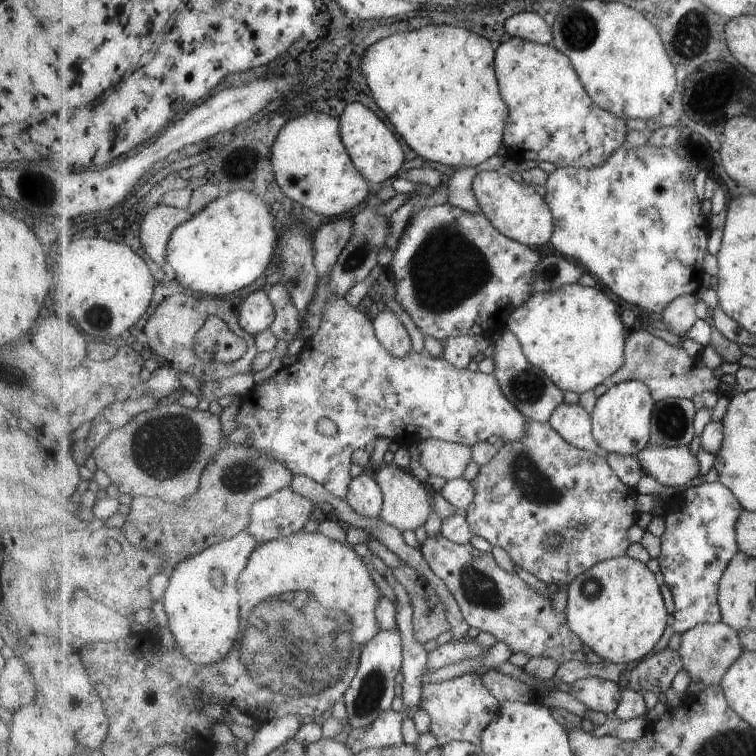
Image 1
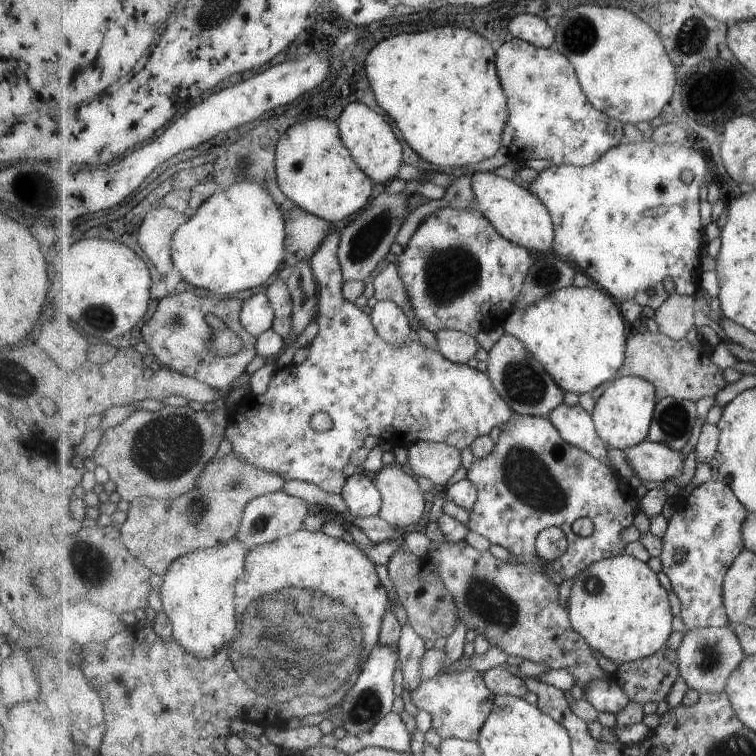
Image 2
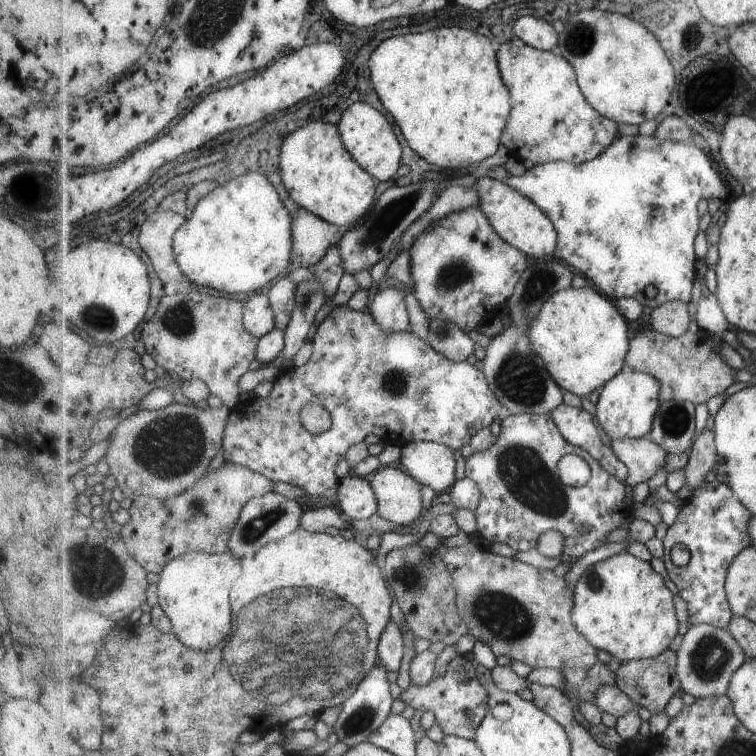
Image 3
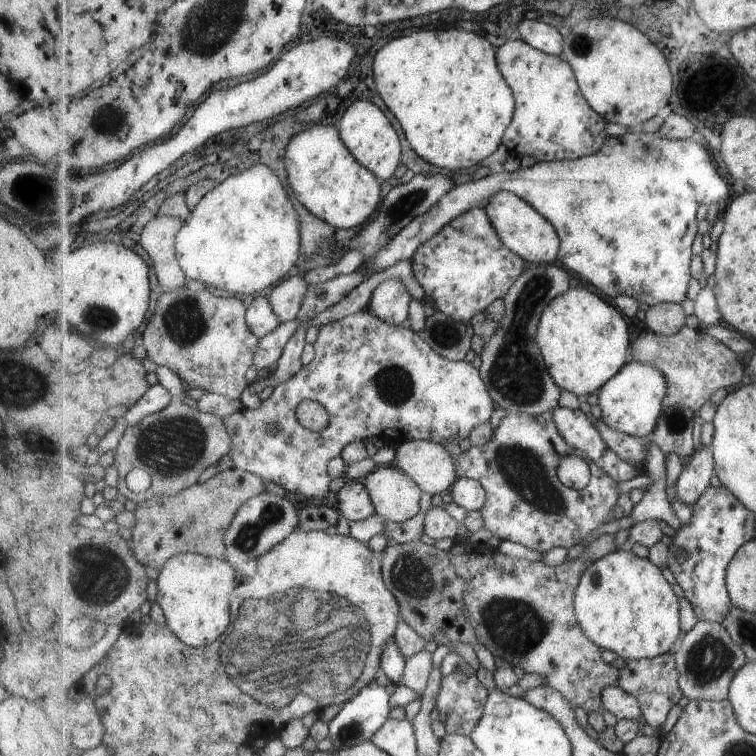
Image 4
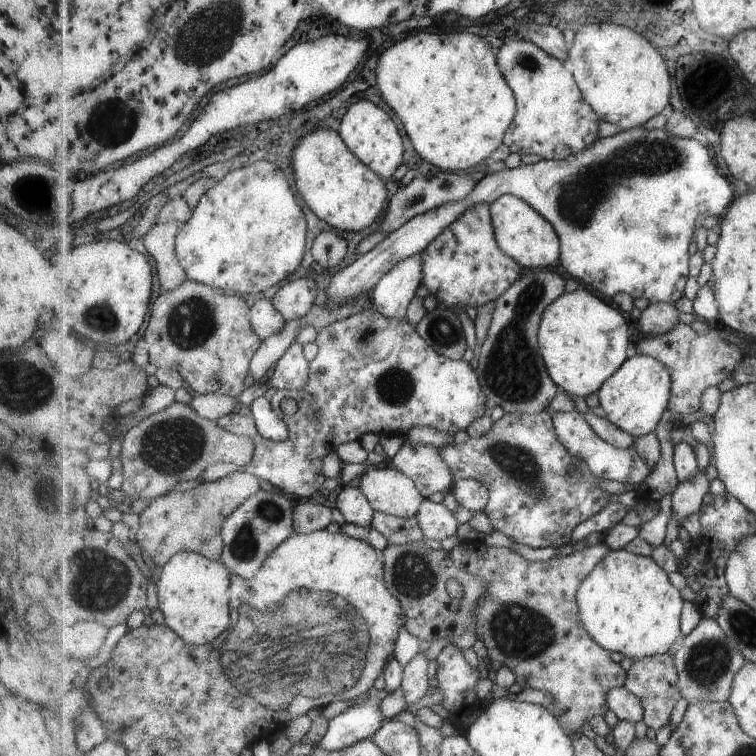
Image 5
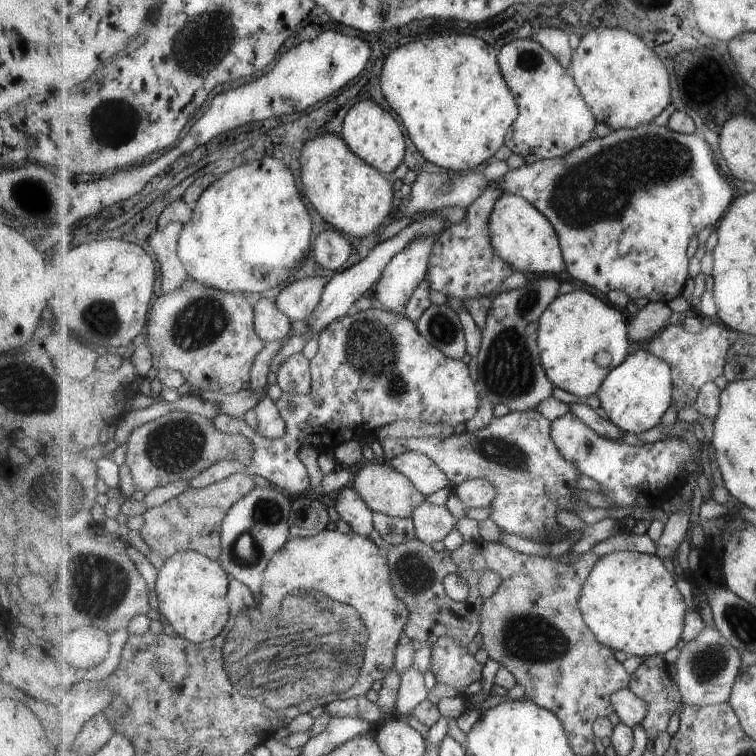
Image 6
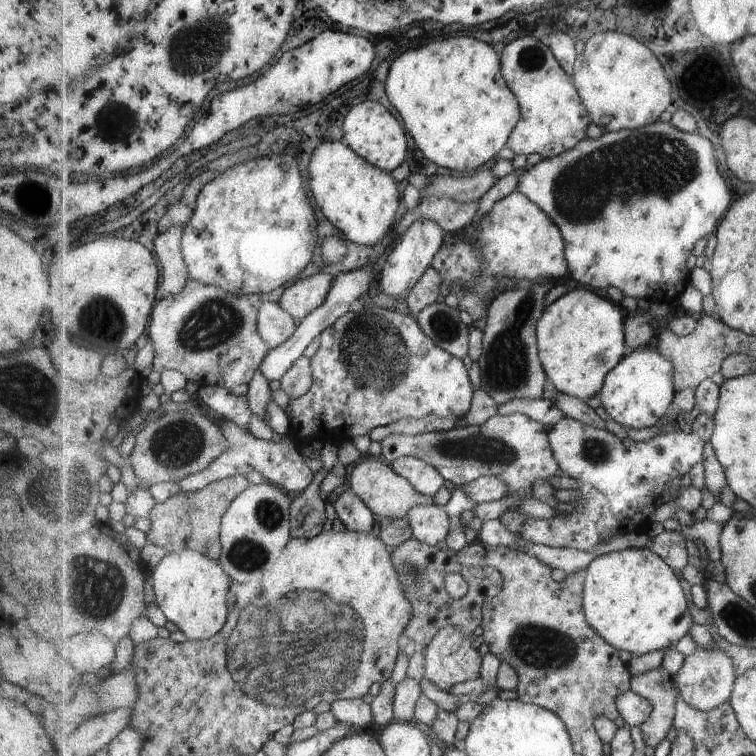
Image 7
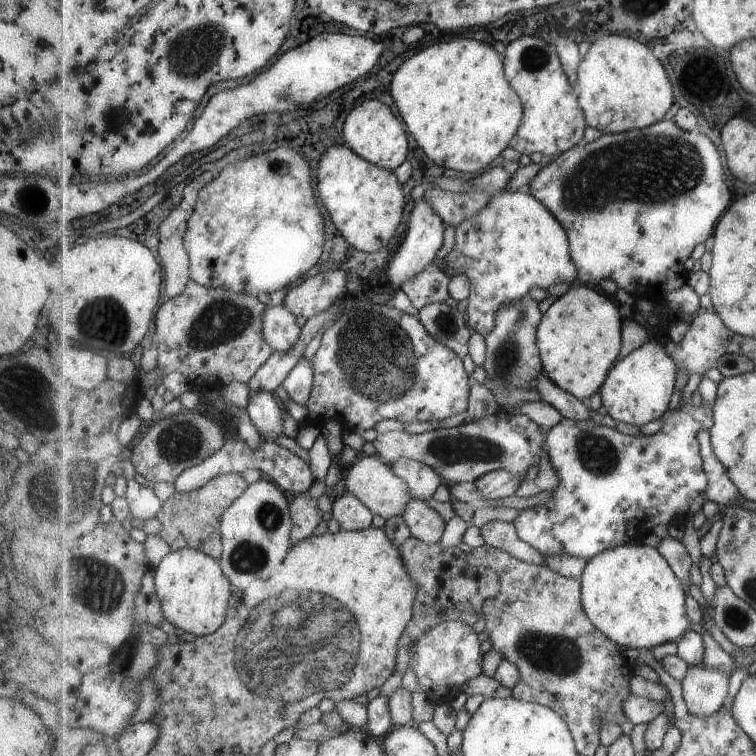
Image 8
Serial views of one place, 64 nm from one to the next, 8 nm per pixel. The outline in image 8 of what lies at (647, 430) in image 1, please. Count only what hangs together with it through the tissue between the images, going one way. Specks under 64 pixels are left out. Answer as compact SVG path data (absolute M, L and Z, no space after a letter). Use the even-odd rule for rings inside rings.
M652 339L617 361L600 390L602 406L618 423L645 426L653 420L661 420L669 412L669 402L675 394L678 366L665 346Z

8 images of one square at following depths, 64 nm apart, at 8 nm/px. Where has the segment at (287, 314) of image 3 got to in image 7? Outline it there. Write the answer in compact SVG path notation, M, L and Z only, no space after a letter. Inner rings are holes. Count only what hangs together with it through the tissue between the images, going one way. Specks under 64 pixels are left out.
M323 273L298 280L284 290L278 303L302 321L326 301L335 281L336 277Z

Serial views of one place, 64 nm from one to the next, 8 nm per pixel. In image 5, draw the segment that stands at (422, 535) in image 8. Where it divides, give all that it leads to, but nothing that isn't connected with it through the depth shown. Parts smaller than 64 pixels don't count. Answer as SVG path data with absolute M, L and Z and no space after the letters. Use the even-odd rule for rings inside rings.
M426 498L422 502L417 518L424 530L425 538L440 541L457 534L459 522L445 504L433 503Z

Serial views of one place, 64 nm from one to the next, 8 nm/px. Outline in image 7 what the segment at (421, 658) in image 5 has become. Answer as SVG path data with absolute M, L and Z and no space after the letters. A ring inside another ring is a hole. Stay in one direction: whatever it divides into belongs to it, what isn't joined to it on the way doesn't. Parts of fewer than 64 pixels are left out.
M406 676L396 688L394 713L399 722L415 722L416 706L423 696L421 684L413 676Z

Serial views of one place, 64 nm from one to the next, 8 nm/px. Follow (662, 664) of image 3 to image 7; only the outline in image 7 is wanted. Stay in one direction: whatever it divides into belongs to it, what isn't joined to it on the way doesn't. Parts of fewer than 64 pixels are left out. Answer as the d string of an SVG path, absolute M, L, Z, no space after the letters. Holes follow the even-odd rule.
M661 667L635 675L631 691L653 703L652 715L640 725L643 739L650 749L658 745L674 726L678 690L676 681Z

